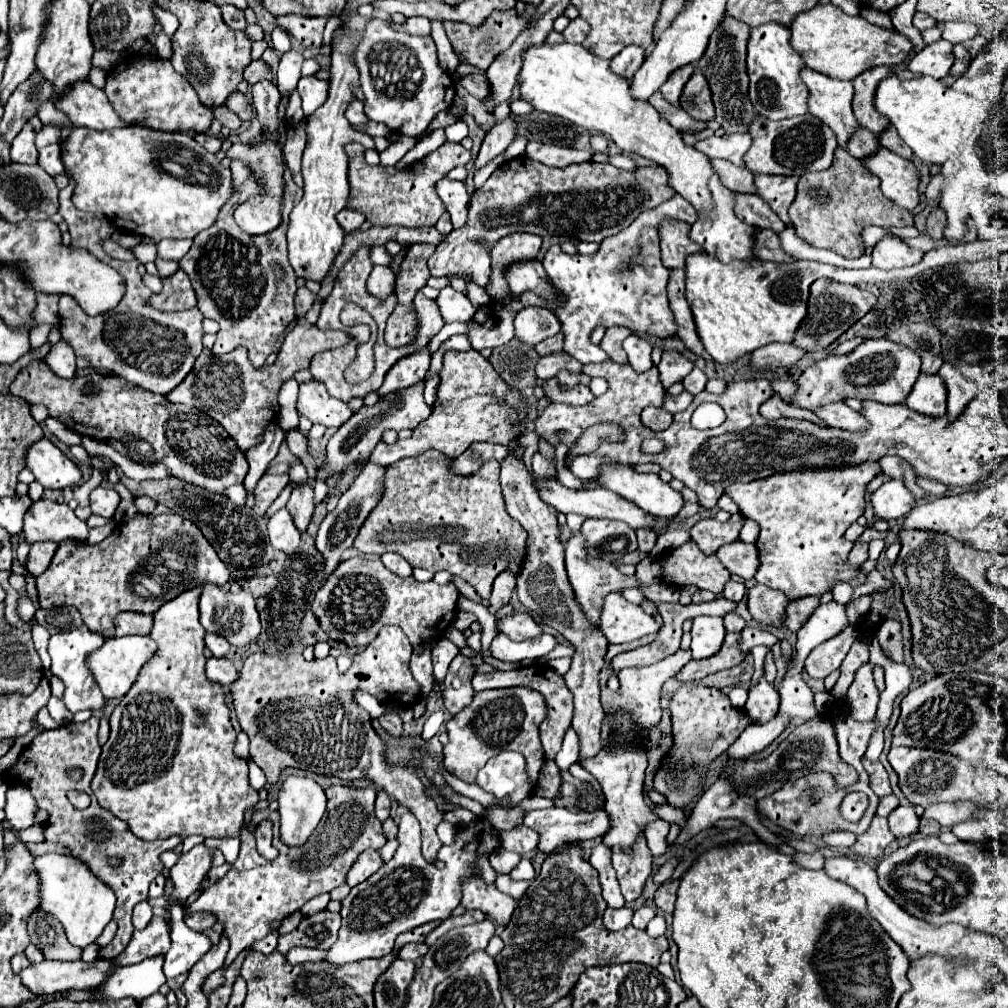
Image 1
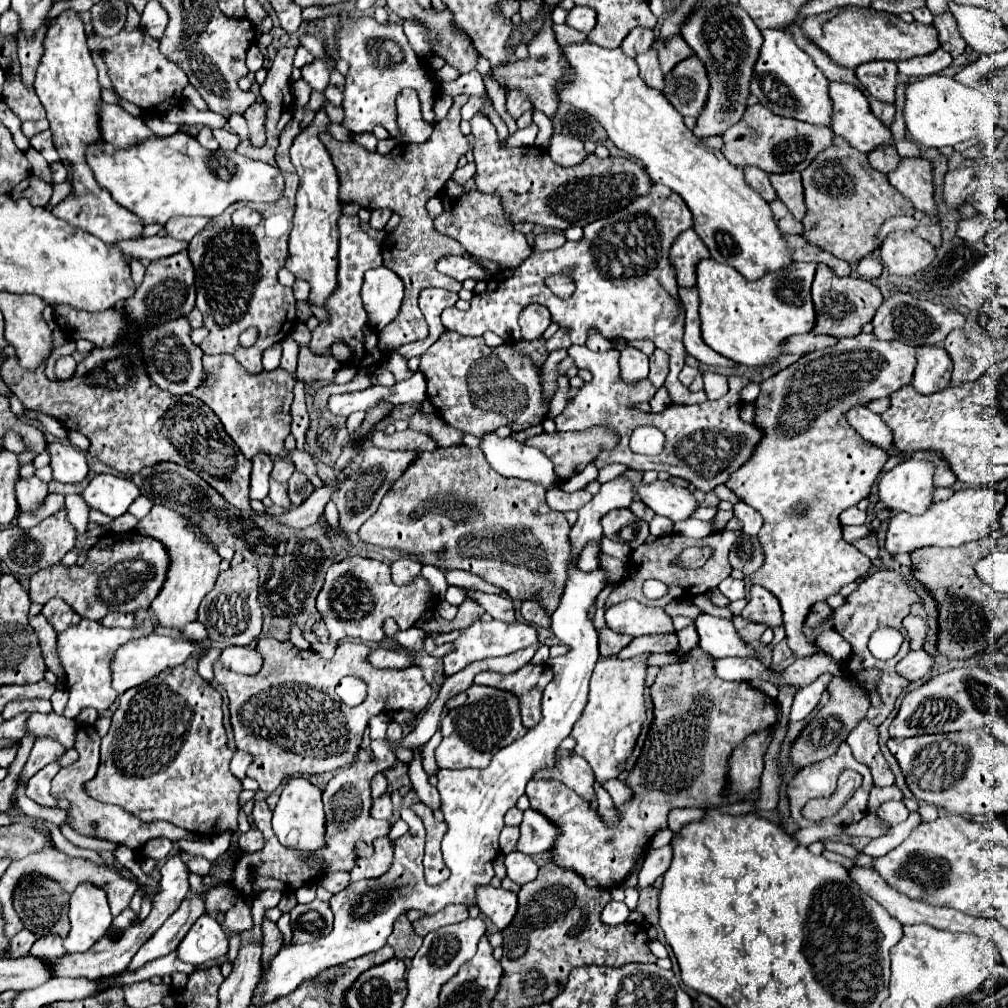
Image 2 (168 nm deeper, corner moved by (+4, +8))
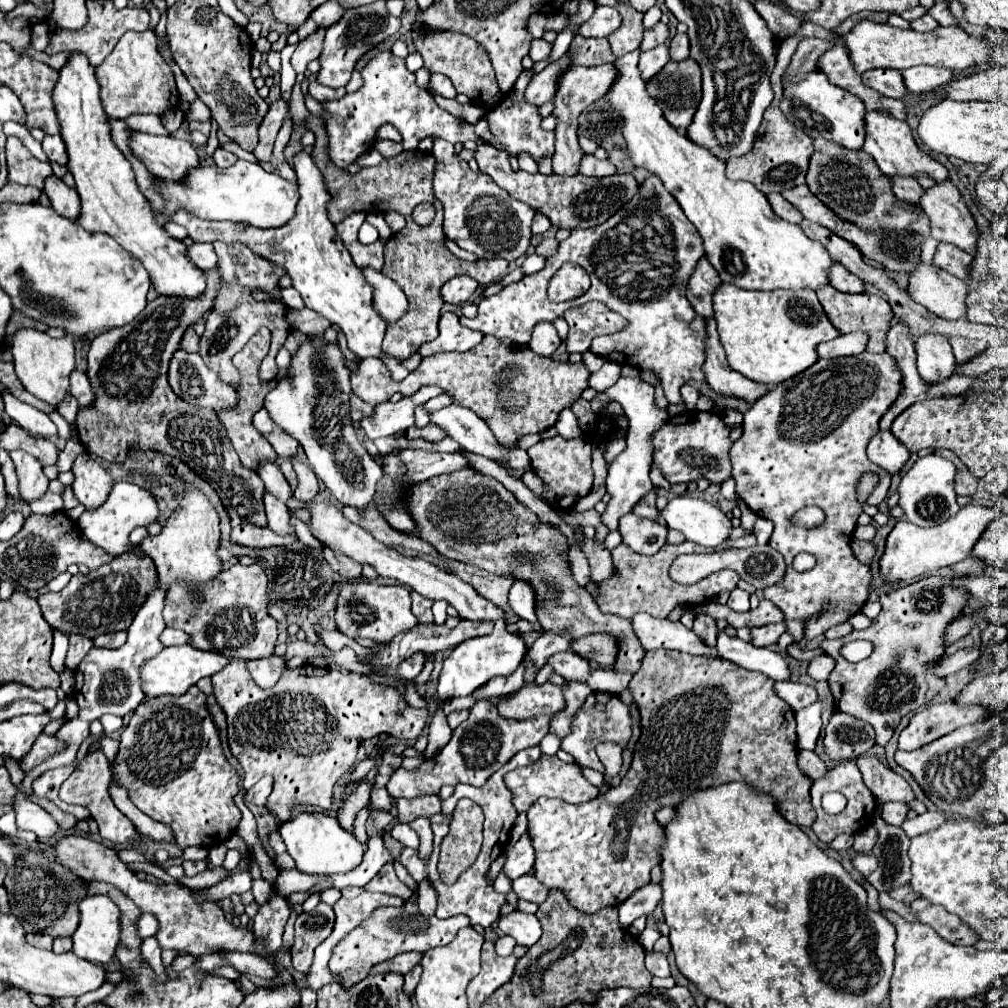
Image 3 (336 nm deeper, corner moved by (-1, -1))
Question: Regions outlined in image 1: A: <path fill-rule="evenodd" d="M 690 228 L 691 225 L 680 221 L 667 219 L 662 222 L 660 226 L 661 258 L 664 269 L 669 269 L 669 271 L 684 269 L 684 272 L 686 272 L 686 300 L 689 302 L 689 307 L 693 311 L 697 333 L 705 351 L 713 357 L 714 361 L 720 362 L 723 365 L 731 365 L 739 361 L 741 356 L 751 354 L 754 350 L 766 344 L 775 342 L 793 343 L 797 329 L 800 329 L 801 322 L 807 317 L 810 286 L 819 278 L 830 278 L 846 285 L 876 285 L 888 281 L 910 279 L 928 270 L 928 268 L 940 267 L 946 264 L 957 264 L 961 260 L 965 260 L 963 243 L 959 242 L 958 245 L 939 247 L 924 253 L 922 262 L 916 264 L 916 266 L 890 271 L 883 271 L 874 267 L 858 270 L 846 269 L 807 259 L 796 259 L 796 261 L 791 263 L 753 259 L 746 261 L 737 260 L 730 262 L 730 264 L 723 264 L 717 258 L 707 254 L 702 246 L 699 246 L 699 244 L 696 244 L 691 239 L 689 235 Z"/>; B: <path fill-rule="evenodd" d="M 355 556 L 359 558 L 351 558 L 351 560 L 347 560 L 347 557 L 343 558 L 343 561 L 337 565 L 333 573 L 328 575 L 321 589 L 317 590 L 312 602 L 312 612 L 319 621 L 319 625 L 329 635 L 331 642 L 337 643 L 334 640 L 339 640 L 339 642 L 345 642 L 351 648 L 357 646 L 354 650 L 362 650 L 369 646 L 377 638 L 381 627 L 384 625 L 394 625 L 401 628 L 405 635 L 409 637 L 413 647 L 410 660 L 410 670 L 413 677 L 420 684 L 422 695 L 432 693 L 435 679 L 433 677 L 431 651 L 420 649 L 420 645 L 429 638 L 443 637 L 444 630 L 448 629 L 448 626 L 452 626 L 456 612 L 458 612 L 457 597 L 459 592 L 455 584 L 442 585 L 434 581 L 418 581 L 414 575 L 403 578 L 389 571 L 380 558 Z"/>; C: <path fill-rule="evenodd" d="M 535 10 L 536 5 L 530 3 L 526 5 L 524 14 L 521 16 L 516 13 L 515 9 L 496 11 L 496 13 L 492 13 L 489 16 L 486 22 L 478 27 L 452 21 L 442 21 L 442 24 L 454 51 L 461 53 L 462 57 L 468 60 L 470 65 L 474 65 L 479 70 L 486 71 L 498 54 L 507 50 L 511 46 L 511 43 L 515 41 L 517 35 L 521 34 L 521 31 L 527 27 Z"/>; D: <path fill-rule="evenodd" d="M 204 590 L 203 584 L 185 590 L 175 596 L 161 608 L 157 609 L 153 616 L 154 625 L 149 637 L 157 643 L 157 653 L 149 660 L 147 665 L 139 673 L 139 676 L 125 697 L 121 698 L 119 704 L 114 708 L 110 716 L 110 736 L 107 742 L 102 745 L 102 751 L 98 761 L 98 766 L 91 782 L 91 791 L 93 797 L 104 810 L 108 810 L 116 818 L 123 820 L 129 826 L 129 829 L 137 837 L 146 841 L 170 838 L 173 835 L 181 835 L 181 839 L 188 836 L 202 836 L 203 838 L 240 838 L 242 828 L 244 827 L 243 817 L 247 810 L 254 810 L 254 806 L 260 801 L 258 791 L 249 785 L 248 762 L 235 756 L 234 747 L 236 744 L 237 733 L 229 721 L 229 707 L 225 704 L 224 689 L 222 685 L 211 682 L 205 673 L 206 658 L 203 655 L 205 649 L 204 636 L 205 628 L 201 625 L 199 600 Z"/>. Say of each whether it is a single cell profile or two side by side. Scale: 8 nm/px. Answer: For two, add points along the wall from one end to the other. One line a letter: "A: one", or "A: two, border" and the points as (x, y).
A: two, border (704, 251), (691, 253), (685, 259), (684, 268)
B: one
C: one
D: one

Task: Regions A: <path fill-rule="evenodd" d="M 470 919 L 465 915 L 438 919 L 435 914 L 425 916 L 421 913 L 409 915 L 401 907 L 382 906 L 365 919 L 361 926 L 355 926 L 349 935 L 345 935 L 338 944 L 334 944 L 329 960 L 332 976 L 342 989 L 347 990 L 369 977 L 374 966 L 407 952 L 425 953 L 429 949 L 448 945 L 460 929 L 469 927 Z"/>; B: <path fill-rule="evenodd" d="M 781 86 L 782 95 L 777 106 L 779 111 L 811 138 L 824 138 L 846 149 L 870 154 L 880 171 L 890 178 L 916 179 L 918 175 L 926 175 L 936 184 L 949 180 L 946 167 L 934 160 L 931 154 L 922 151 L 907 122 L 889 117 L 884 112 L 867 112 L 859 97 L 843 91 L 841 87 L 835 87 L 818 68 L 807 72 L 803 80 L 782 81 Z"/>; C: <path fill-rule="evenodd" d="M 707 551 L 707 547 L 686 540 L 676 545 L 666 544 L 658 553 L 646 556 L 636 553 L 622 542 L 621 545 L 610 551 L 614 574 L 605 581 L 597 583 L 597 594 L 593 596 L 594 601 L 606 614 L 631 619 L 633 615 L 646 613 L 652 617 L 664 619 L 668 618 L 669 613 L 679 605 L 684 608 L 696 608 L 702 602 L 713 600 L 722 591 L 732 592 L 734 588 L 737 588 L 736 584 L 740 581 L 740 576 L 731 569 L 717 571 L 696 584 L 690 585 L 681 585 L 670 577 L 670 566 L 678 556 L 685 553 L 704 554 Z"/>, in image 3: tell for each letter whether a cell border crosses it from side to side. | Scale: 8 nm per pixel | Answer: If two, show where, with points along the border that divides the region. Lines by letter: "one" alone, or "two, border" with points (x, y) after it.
A: one
B: two, border (866, 111), (864, 116), (864, 141), (860, 147), (861, 149)
C: one

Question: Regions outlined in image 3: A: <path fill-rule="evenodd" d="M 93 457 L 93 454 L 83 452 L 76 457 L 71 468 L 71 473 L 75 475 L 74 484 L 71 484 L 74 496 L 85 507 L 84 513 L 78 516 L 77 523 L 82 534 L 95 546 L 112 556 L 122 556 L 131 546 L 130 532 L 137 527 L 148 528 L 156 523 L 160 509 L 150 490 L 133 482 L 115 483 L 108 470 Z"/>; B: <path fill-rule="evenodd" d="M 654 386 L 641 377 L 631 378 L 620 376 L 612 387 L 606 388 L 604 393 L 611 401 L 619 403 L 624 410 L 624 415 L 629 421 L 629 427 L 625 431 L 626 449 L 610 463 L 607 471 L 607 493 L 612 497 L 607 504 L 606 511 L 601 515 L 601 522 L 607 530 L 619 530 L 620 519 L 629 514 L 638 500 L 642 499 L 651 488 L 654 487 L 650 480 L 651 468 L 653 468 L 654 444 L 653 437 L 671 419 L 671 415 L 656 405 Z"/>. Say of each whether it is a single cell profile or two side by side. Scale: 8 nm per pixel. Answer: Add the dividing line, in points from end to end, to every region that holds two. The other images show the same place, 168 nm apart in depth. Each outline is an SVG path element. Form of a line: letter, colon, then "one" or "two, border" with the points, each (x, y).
A: two, border (115, 483), (100, 506), (85, 510)
B: one

